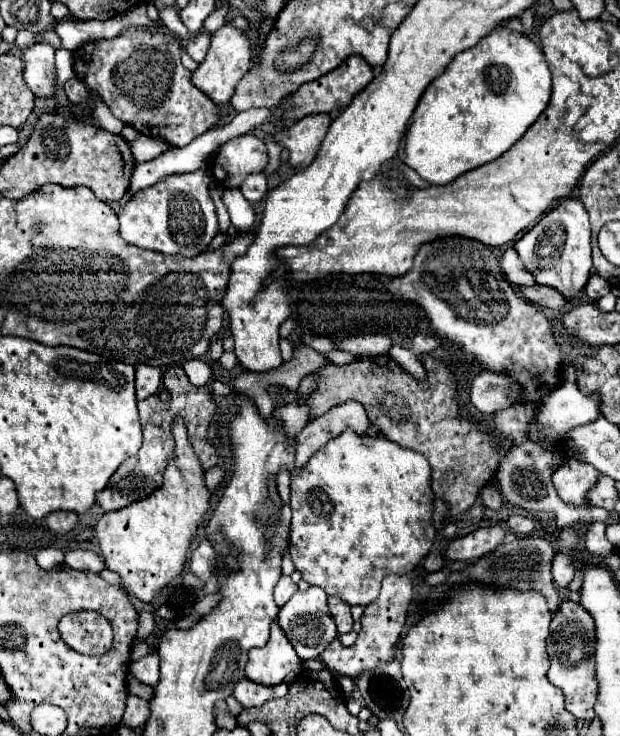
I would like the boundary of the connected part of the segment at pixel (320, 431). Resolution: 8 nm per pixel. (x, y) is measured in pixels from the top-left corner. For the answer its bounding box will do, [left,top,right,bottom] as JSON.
[298,400,370,468]

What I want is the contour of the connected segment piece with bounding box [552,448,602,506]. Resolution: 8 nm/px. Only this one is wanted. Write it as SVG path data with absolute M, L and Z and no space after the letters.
M562 448L562 450L564 450L564 464L554 470L552 484L564 504L590 506L588 492L596 486L596 482L602 474L598 474L598 470L594 470L594 466L584 464L580 460L576 460L574 456L570 456L566 452L566 448Z

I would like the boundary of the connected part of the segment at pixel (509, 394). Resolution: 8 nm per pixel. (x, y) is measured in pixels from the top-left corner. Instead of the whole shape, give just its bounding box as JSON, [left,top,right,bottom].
[470,370,520,414]

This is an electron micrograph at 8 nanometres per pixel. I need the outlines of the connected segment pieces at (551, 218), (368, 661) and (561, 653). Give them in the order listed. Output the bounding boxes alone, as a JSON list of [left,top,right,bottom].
[[514,198,592,298],[318,576,414,676],[546,600,598,720]]

